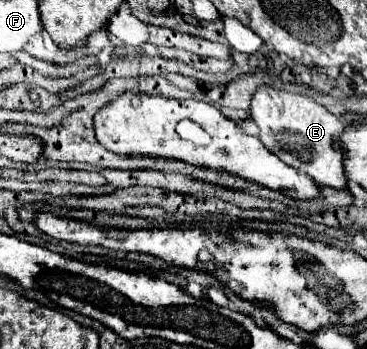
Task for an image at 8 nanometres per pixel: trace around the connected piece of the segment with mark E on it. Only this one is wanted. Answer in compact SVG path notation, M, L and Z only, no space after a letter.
M257 87L251 95L249 119L257 125L259 141L295 171L309 175L315 183L341 189L347 179L343 175L343 155L337 147L337 135L343 123L323 105L305 93L291 93L277 87Z

